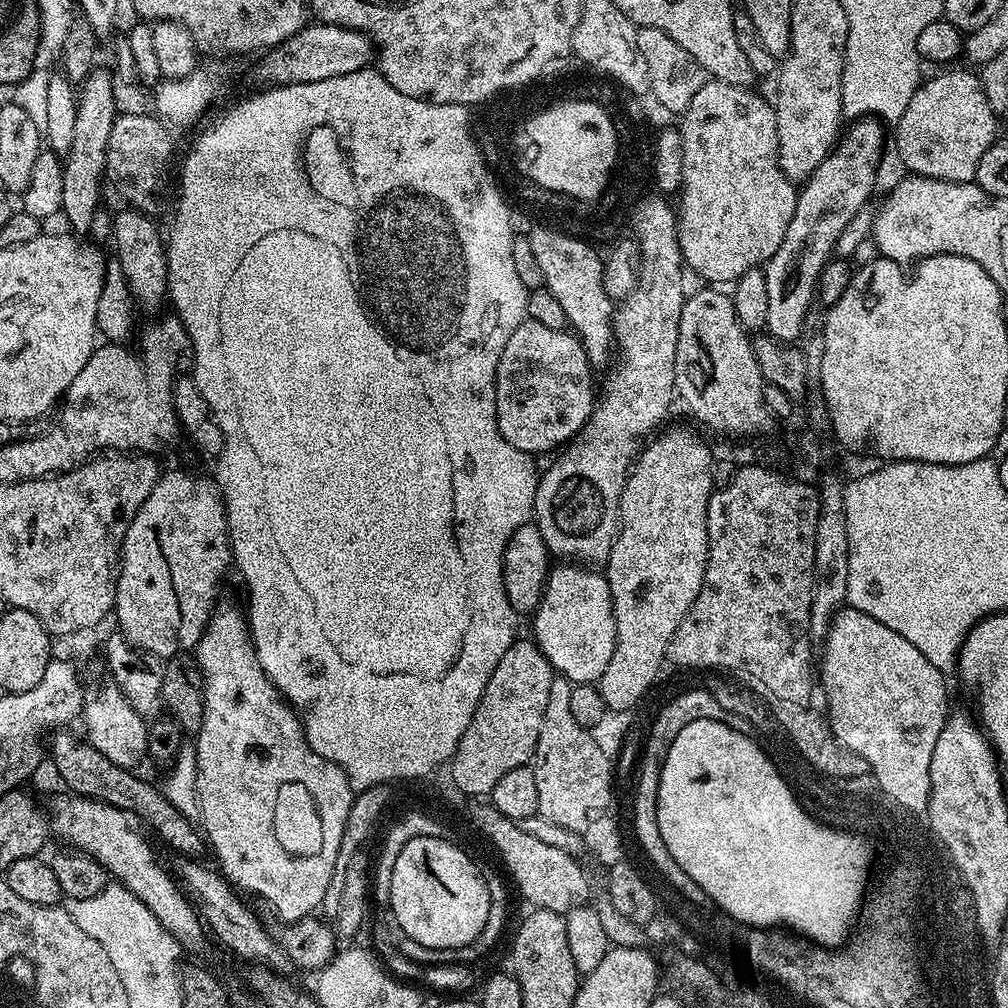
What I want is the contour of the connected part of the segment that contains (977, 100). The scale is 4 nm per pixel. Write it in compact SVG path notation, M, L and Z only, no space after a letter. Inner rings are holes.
M944 70L941 76L936 76L933 80L925 79L920 87L916 89L914 98L910 98L910 106L906 106L906 114L902 114L900 120L895 121L894 128L896 128L896 152L900 155L902 163L908 167L909 173L917 176L925 176L926 178L938 178L946 182L958 182L959 184L966 184L976 179L976 171L978 170L978 162L982 162L982 154L986 154L986 150L990 150L990 146L998 139L998 132L996 132L996 120L998 114L990 106L987 101L986 94L983 93L983 86L980 85L980 77L975 71L973 72L948 72L952 70Z

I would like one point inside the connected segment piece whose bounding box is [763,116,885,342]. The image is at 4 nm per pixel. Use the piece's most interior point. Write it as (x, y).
(841, 187)

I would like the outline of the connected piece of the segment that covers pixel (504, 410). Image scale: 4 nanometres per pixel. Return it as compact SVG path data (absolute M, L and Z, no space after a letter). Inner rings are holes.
M525 318L518 326L518 330L514 330L514 334L510 334L510 342L506 342L506 350L502 350L502 358L498 358L498 366L496 367L496 417L502 438L506 438L506 442L510 442L510 446L529 454L548 452L551 448L557 447L556 449L559 449L561 446L567 445L579 433L587 420L592 417L594 407L592 372L594 372L594 365L586 358L586 350L582 346L579 336L568 330L550 330L550 326L542 326L542 322L534 322Z

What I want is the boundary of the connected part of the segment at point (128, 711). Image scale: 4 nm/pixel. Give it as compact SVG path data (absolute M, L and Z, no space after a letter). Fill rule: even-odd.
M113 682L100 684L97 688L89 687L84 693L84 711L82 721L88 731L87 743L98 750L98 754L106 754L114 766L122 766L129 770L139 769L140 763L145 763L148 754L149 721L130 702L126 702L126 694L118 690Z

